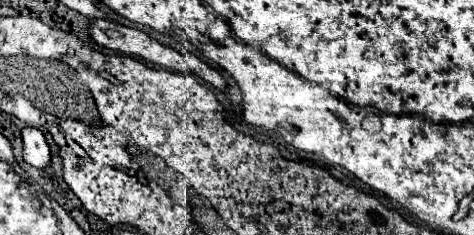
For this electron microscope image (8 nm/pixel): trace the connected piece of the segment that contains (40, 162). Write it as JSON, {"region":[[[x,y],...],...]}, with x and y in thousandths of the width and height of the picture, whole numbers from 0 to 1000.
{"region":[[[53,536],[44,545],[44,587],[49,587],[53,689],[74,715],[95,715],[108,689],[108,647],[103,647],[103,613],[95,604],[91,562],[82,545]]]}

